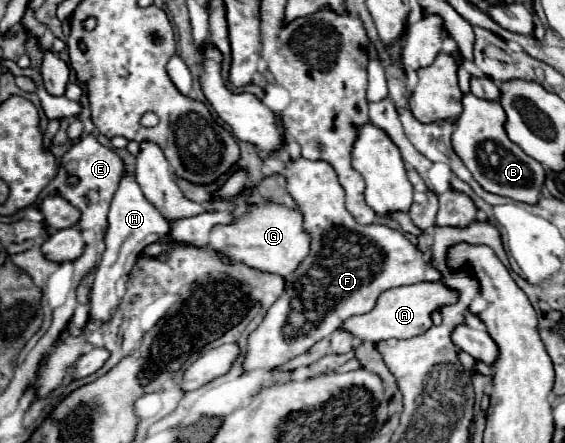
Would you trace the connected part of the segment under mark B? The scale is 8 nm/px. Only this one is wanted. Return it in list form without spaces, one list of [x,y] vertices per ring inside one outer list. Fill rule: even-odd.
[[[467,93],[463,99],[463,113],[455,121],[455,131],[451,137],[453,149],[485,191],[509,197],[513,201],[537,203],[545,185],[545,169],[539,161],[529,157],[519,145],[509,139],[505,123],[507,115],[501,103],[485,101],[475,97],[473,93]]]

